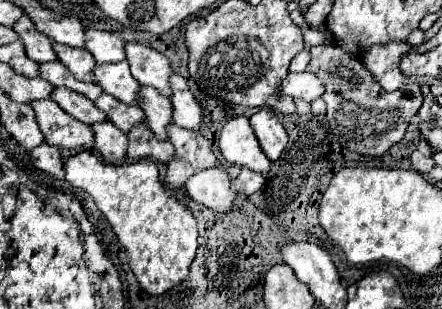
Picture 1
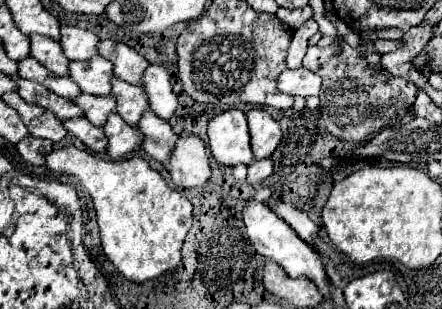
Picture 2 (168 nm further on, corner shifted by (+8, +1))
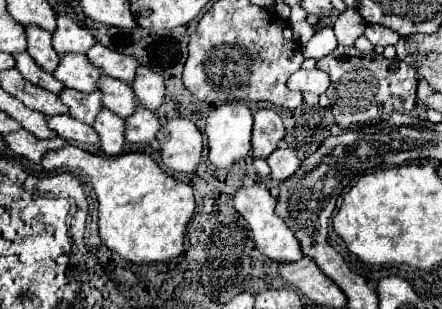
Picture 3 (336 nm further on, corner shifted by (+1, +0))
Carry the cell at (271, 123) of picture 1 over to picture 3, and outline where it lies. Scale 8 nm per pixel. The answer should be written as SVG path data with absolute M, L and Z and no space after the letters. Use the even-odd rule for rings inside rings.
M259 109L255 111L253 125L253 155L257 159L267 159L285 137L285 127L275 109Z

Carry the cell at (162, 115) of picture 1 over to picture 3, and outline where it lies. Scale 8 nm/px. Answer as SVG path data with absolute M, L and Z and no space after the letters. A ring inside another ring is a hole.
M103 75L99 79L99 89L103 91L103 105L109 111L117 113L121 119L127 119L139 107L133 87L121 79L113 79L113 77Z

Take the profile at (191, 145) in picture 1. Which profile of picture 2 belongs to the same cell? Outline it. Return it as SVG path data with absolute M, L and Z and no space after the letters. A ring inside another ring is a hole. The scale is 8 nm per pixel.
M146 110L138 122L138 130L144 136L140 148L146 154L150 154L154 160L168 162L168 154L172 152L176 142L176 134L172 132L170 124L158 118L156 114L152 114L150 110Z

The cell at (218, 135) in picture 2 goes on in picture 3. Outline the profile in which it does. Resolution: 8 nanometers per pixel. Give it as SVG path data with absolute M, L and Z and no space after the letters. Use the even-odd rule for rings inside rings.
M227 103L217 107L205 125L209 159L215 167L231 167L245 159L251 151L253 115L243 103Z

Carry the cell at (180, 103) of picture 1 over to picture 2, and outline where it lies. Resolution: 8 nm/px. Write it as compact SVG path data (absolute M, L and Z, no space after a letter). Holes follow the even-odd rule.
M148 66L144 70L144 92L148 94L150 110L162 120L168 120L178 108L178 96L172 92L170 76L162 66Z

